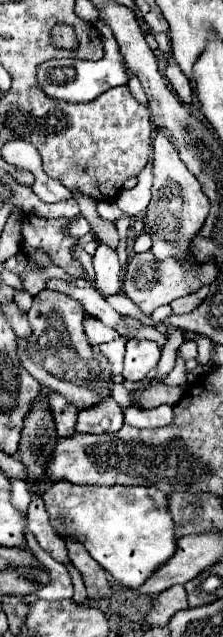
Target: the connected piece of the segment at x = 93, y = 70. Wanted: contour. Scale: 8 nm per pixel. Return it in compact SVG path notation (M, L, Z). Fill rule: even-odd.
M97 22L95 26L104 45L105 54L101 60L85 62L85 60L77 60L77 58L65 58L65 60L49 60L39 66L37 82L49 98L59 98L65 102L91 102L99 94L103 94L105 90L115 88L115 86L123 86L129 82L129 72L127 72L125 60L119 52L119 44L117 44L111 28L105 22L103 24Z

